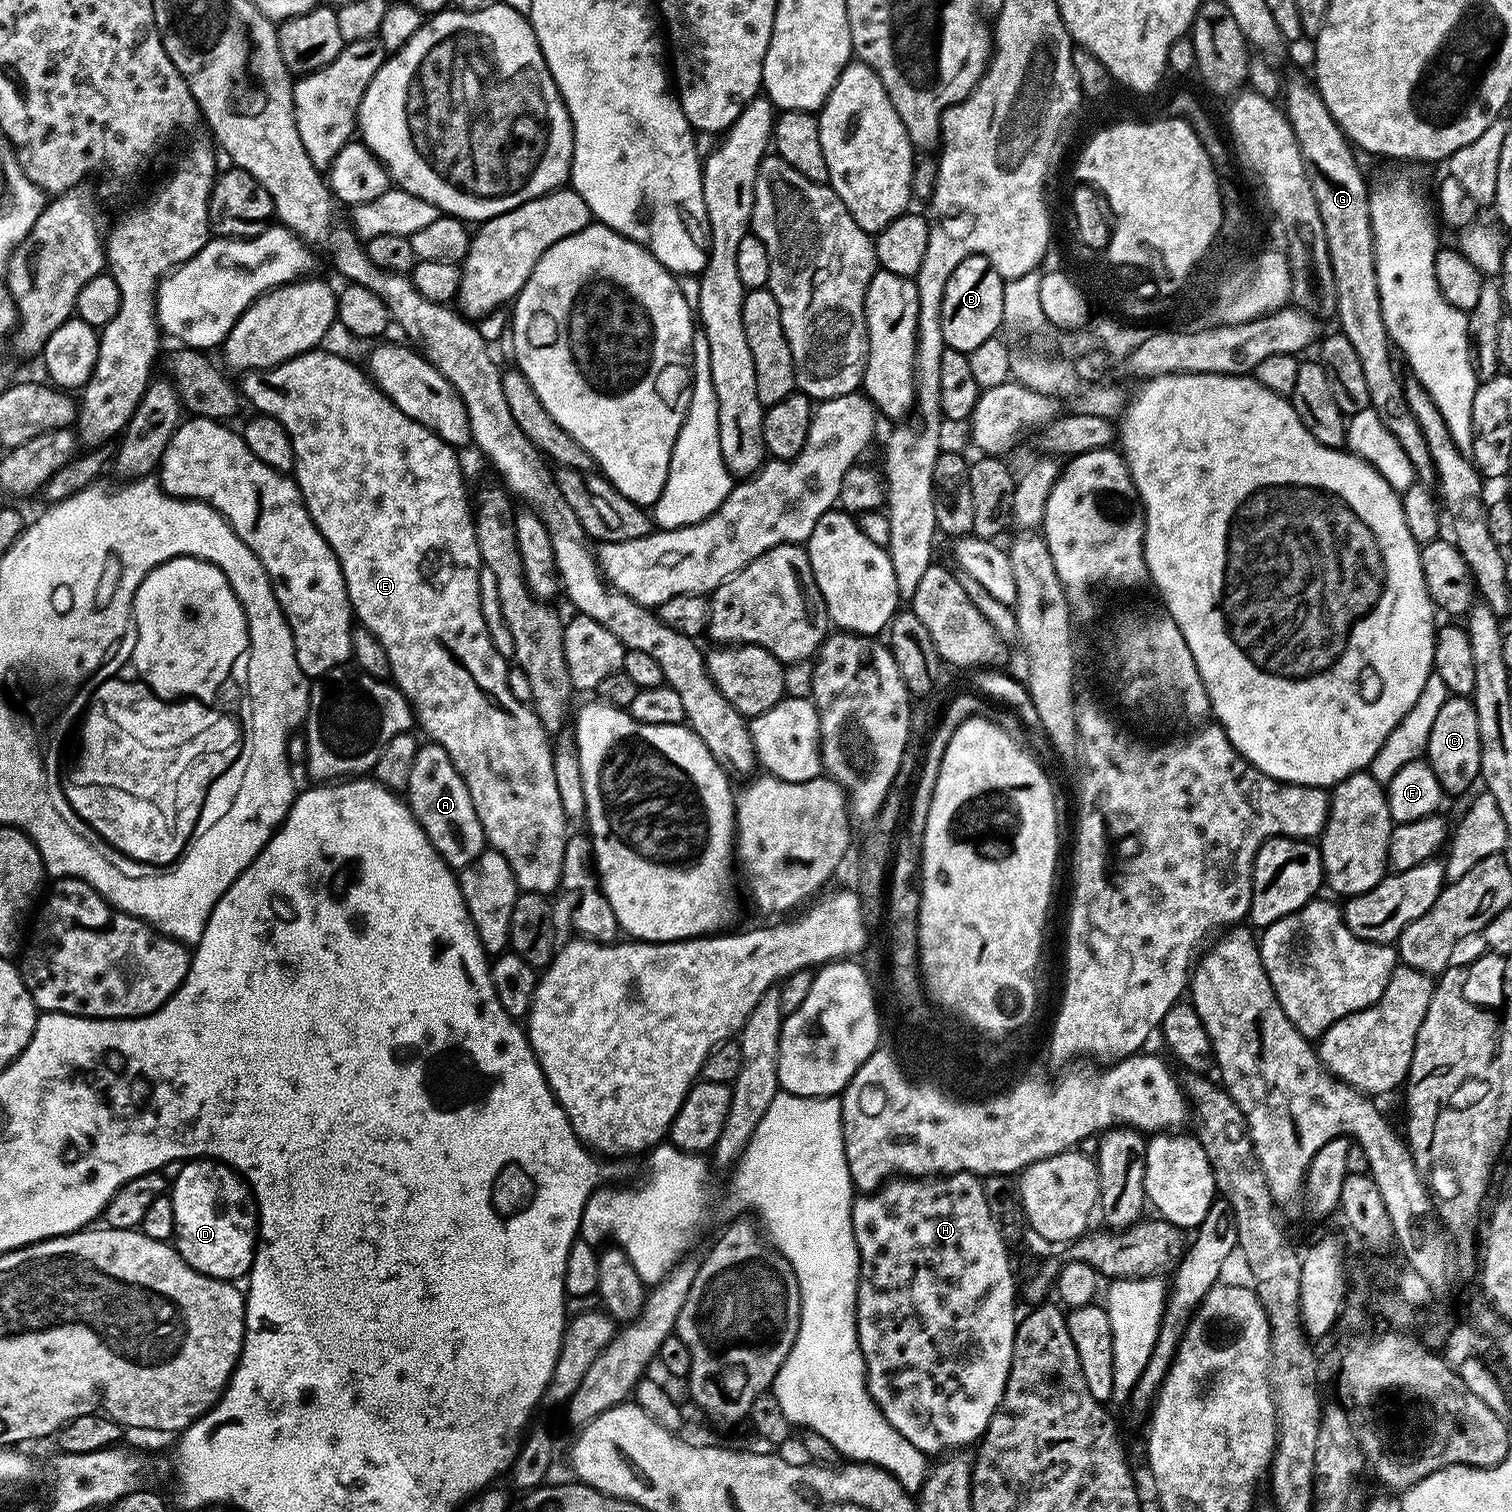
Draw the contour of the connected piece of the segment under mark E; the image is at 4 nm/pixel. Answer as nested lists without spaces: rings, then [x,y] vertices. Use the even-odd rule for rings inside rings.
[[[313,350],[303,352],[301,356],[290,358],[273,368],[256,368],[252,372],[245,372],[239,377],[238,388],[243,399],[248,400],[256,407],[257,413],[265,416],[273,416],[286,430],[286,434],[292,443],[294,450],[294,479],[300,487],[300,493],[304,499],[304,505],[308,508],[310,518],[314,526],[326,538],[330,550],[340,563],[342,578],[346,582],[348,597],[352,603],[355,619],[363,627],[372,631],[386,646],[386,654],[390,658],[392,667],[391,679],[394,681],[400,693],[407,698],[412,705],[415,723],[425,732],[427,739],[433,744],[442,746],[446,754],[450,754],[450,762],[462,774],[466,782],[466,790],[470,790],[470,798],[474,802],[474,810],[478,814],[478,822],[482,822],[485,841],[490,845],[491,851],[500,852],[502,858],[510,866],[510,870],[516,879],[516,886],[520,892],[542,892],[552,894],[560,888],[562,878],[562,854],[566,854],[566,842],[568,836],[564,827],[566,821],[562,810],[562,798],[558,798],[558,782],[554,782],[554,766],[552,765],[553,741],[550,734],[542,726],[542,722],[536,716],[536,711],[525,701],[514,698],[510,694],[508,685],[509,661],[498,650],[494,650],[494,642],[490,642],[486,622],[482,618],[480,609],[480,561],[478,542],[475,536],[474,508],[468,504],[468,488],[464,485],[464,476],[460,473],[460,460],[456,457],[457,449],[447,444],[445,440],[430,431],[426,426],[419,424],[414,418],[402,414],[398,406],[389,396],[384,395],[371,379],[366,375],[365,369],[356,364],[351,364],[344,356],[336,352],[320,352]]]

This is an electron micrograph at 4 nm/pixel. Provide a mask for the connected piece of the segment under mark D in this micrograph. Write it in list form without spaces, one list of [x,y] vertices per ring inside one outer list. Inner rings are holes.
[[[211,1158],[187,1161],[176,1181],[170,1184],[174,1206],[174,1247],[194,1270],[219,1280],[233,1282],[247,1277],[252,1270],[252,1257],[258,1243],[258,1209],[251,1187],[234,1168]]]

